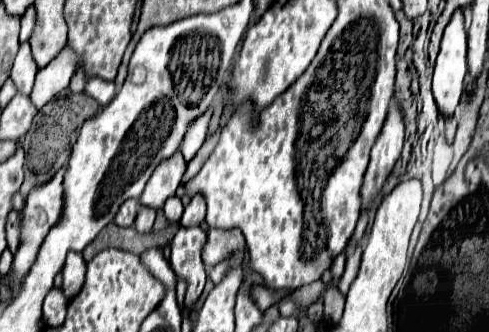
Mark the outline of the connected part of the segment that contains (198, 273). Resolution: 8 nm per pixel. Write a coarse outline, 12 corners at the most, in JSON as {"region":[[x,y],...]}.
{"region":[[181,227],[171,243],[171,267],[187,281],[185,309],[203,293],[207,273],[203,227]]}

